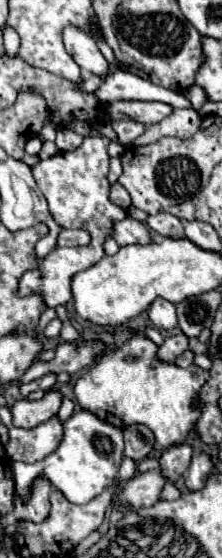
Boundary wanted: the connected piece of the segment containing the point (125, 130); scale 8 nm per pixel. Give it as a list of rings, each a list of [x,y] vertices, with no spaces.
[[[119,120],[119,122],[111,122],[113,130],[117,132],[117,140],[123,146],[133,146],[135,138],[139,138],[145,132],[145,126],[135,122],[135,120]]]

